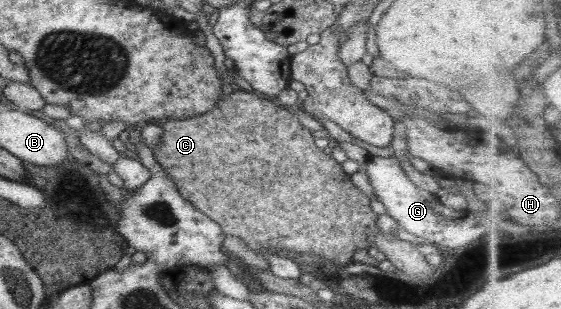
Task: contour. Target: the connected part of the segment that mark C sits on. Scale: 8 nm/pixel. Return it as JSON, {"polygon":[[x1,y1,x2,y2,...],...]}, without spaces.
{"polygon":[[227,91,213,106,212,110,188,119,168,120,162,127,161,140,152,151,156,162,163,168,162,172,166,172,166,176,174,182,180,196,196,210,210,217,221,228,224,236,230,235,234,238,240,238,254,252,261,253,264,249,274,249,286,255,308,253,309,255,324,257,341,267,352,261,352,253,358,248,370,248,371,244,367,242,368,235,380,233,377,227,378,215,370,209,369,198,351,183,350,176,341,170,339,162,336,162,330,155,325,154,322,149,312,143,311,132,300,125,297,117,277,102,258,98,254,92]]}

